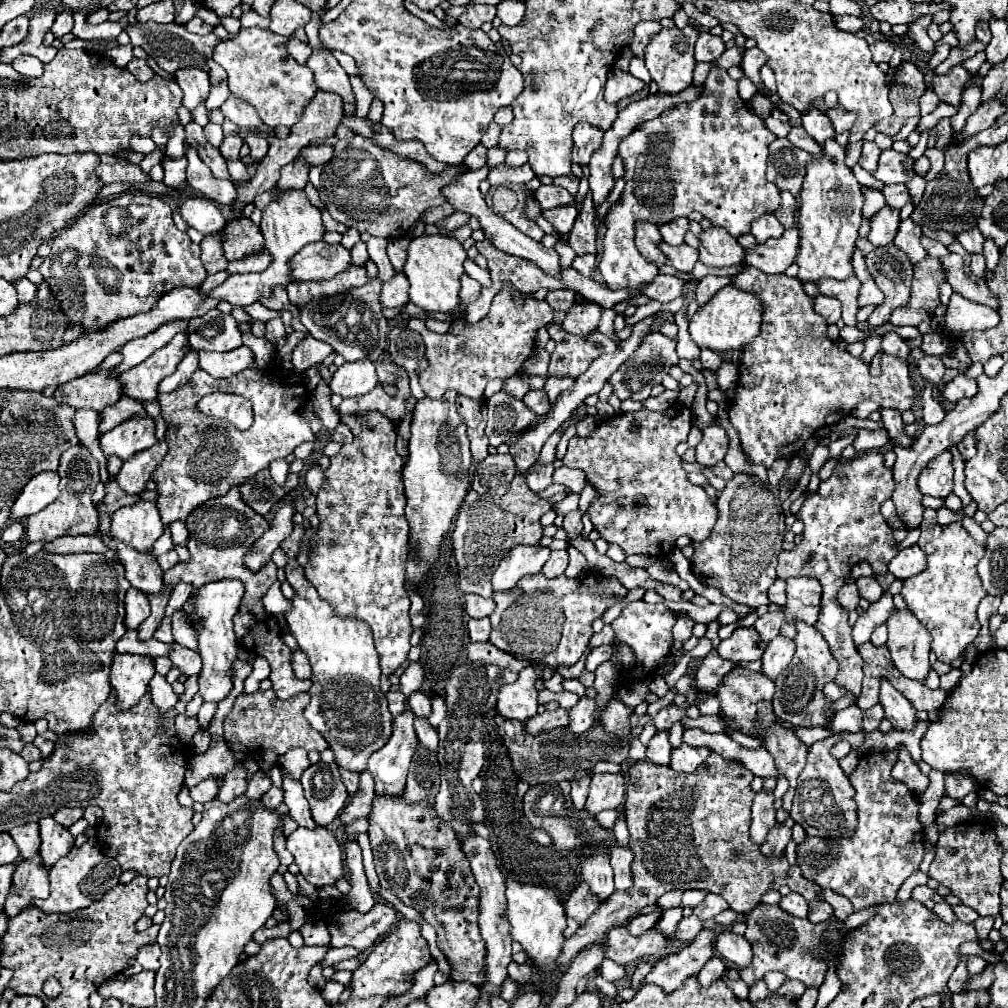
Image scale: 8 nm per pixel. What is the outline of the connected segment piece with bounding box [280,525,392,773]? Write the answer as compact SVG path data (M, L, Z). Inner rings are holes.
M294 525L294 531L282 541L280 549L286 553L288 563L284 567L286 579L294 589L292 609L284 619L298 647L308 655L312 665L312 689L310 703L304 709L304 717L310 725L328 741L334 751L336 763L350 771L364 771L368 757L378 751L392 735L392 715L388 701L380 691L380 663L374 649L370 627L356 617L338 617L324 599L318 597L314 585L304 577L304 567L296 561L304 525Z

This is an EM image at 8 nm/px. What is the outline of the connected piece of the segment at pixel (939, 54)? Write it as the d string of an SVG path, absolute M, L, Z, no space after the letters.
M946 43L938 45L936 53L934 53L934 55L932 55L932 59L928 61L928 67L930 67L930 69L934 69L938 63L942 63L942 61L948 57L948 53L950 53L950 45L946 45Z

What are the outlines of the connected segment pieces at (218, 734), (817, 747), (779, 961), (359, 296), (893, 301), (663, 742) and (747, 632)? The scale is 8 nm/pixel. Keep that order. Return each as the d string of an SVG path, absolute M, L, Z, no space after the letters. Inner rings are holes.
M232 687L230 695L218 703L218 711L210 723L210 733L212 733L210 749L202 755L196 755L196 761L190 761L190 765L188 765L188 771L186 771L188 789L196 787L200 781L204 781L210 775L221 780L226 773L233 771L236 765L241 763L234 759L222 737L222 721L228 715L228 707L234 705L234 691L236 691L236 687Z
M866 732L858 733L840 733L822 739L818 743L814 743L808 749L808 759L806 759L806 767L802 769L800 777L798 777L798 789L794 795L794 805L790 809L790 817L804 827L806 835L814 835L814 837L850 837L850 833L854 833L854 825L858 823L856 817L856 803L854 803L854 787L850 785L848 777L844 775L844 771L840 769L838 761L830 755L830 747L836 741L844 740L852 746L852 749L859 749L864 742Z
M758 905L746 915L746 933L744 937L752 945L752 963L746 969L740 969L740 979L746 985L754 985L756 979L762 979L768 971L782 971L790 979L802 981L806 987L820 987L828 965L818 955L826 945L820 943L820 937L830 921L826 923L810 923L808 919L792 917L790 913L782 911L778 905Z
M374 279L372 283L366 283L356 289L348 289L346 293L338 293L334 297L324 297L310 301L306 305L300 305L300 321L308 329L308 333L318 339L328 343L338 355L342 355L346 361L360 361L360 359L370 359L372 365L376 367L378 373L378 383L394 397L398 391L394 381L396 381L396 365L384 365L376 361L386 353L386 337L388 337L388 321L382 315L378 297L380 297L380 287L382 283Z
M894 243L886 247L876 247L866 255L866 267L874 277L876 285L884 293L884 301L870 313L870 327L880 327L888 323L890 313L906 305L910 299L910 283L912 283L912 263L906 259Z
M656 733L648 747L646 747L646 757L656 763L656 765L668 765L670 761L670 751L672 751L672 745L668 743L668 733Z
M744 627L734 629L734 633L728 639L724 639L716 651L720 653L722 659L728 659L732 663L756 661L764 653L764 643L754 627Z

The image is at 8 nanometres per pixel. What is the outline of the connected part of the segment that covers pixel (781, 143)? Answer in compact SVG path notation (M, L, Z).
M776 139L770 143L766 179L780 191L790 191L796 197L802 189L806 163L810 159L810 153L794 147L788 139Z

